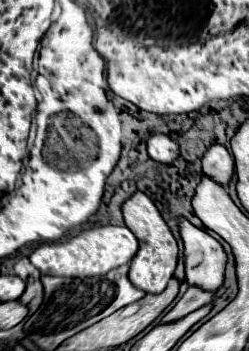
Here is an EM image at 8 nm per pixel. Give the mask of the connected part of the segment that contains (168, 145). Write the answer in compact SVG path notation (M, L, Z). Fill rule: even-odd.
M153 134L147 140L147 152L159 164L173 164L179 158L179 144L165 134Z

